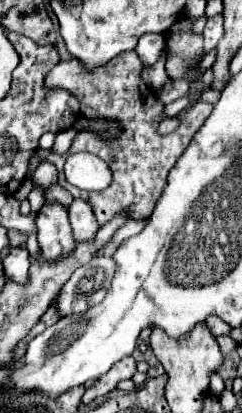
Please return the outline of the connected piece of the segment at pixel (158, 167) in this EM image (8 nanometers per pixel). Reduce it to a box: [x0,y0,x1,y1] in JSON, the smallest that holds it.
[45,51,213,225]

